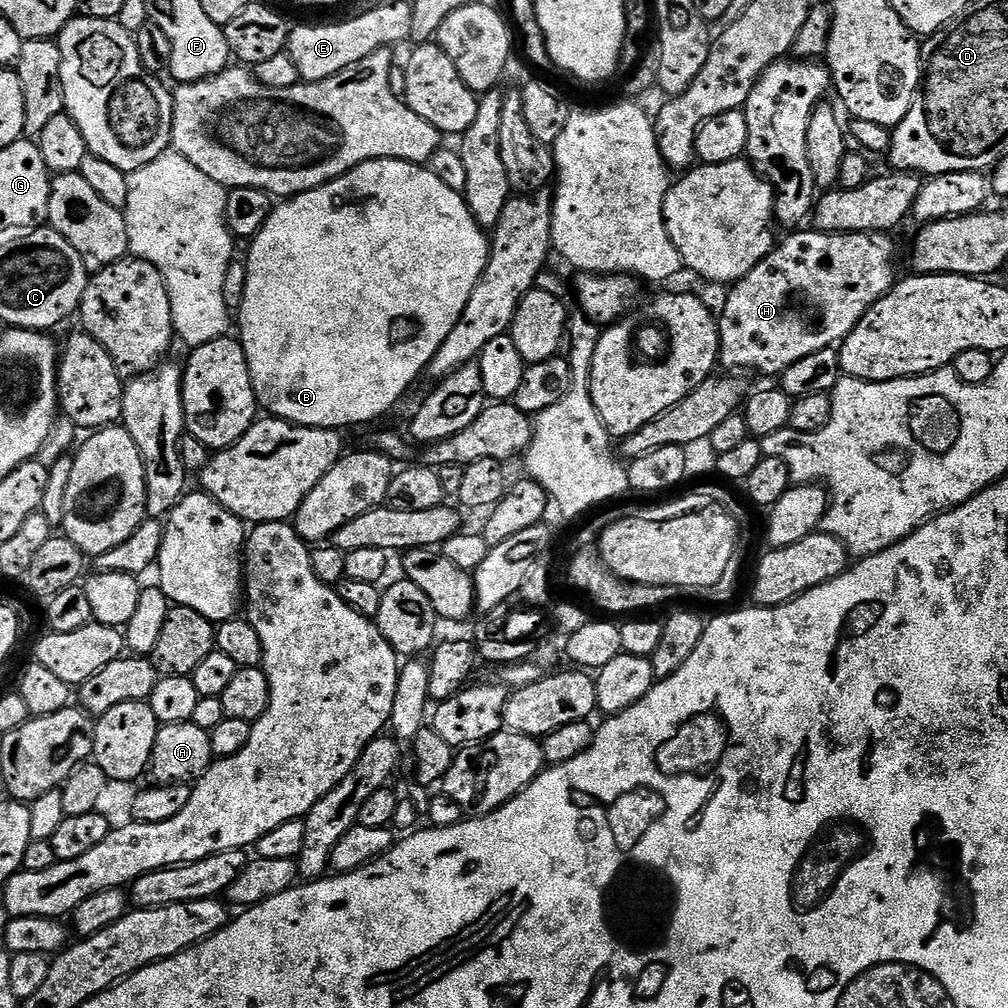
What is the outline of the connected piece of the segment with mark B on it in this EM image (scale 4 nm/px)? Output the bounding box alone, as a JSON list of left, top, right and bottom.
[238,160,490,430]

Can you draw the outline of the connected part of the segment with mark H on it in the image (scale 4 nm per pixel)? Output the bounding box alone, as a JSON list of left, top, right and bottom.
[718,230,897,377]

